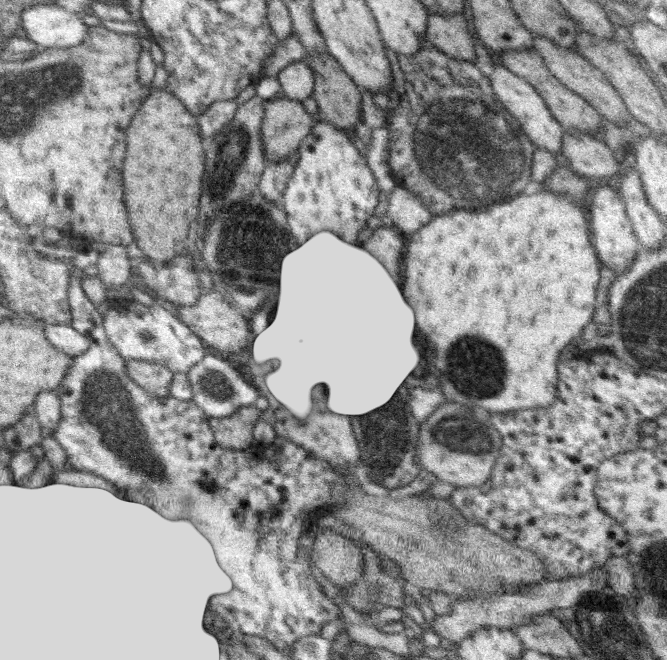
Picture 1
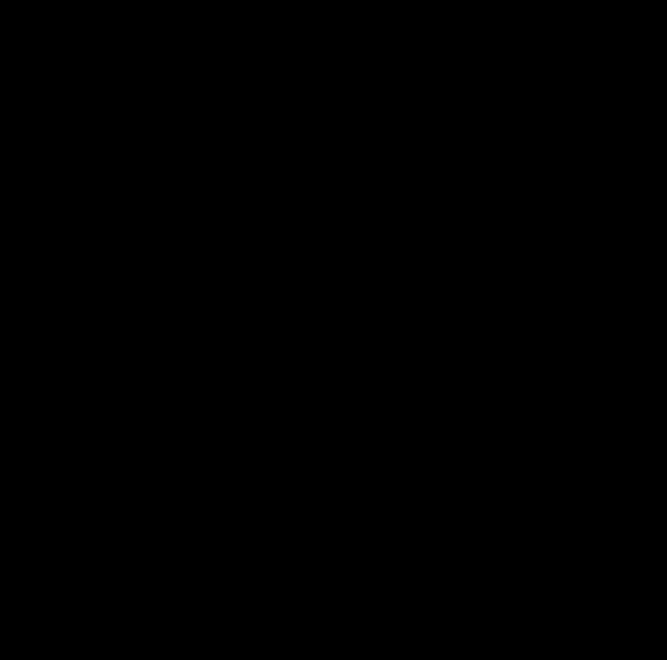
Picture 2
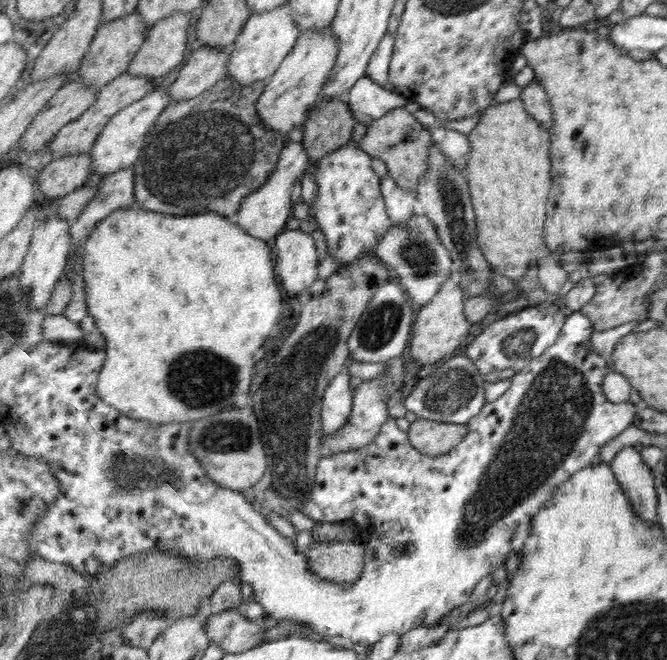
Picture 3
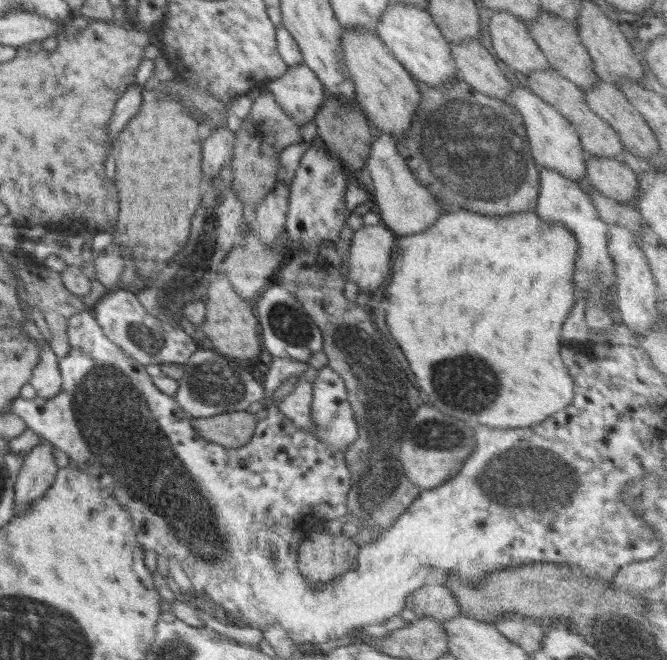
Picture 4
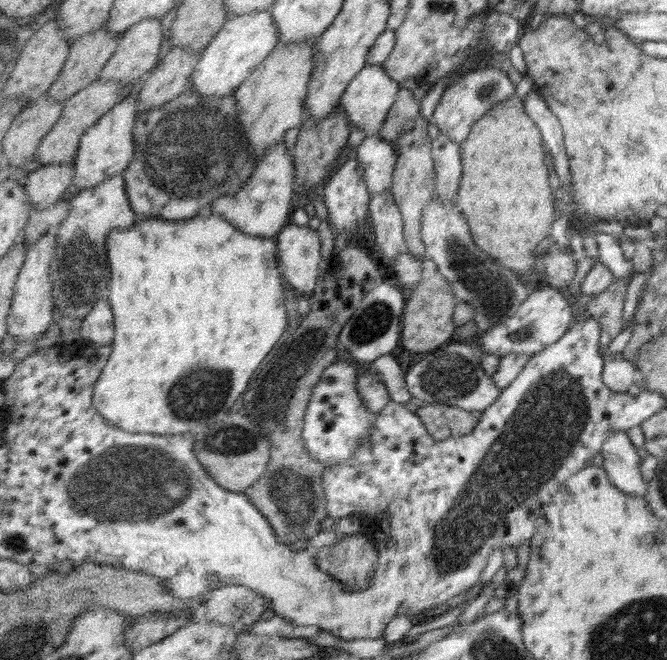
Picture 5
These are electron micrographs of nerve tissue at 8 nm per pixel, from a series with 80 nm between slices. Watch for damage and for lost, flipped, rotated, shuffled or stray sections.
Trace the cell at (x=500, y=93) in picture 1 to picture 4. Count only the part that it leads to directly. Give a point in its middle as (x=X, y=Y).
(x=554, y=143)

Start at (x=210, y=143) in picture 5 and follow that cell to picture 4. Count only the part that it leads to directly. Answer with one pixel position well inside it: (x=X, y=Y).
(x=472, y=152)

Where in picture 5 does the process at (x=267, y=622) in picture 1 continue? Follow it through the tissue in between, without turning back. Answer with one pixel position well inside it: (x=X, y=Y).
(x=73, y=489)

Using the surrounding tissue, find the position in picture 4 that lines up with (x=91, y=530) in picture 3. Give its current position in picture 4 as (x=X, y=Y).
(x=582, y=535)

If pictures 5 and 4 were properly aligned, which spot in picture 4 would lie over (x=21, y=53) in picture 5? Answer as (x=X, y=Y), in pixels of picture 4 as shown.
(x=632, y=50)

